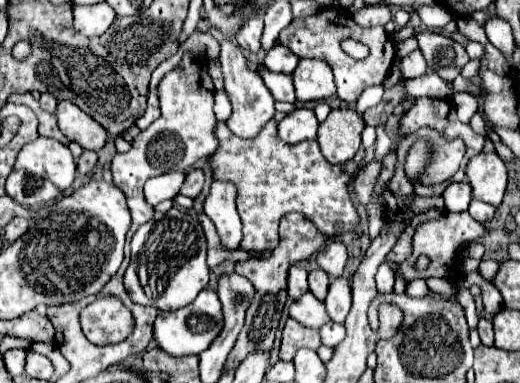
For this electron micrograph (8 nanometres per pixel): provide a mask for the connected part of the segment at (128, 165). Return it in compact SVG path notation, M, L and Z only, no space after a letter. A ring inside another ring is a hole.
M186 54L182 58L182 62L172 72L168 72L164 76L164 80L158 86L158 94L160 94L162 116L156 122L152 122L148 126L148 130L140 132L132 140L132 148L128 152L116 154L112 160L114 184L124 192L124 196L128 200L128 208L132 212L132 228L128 230L128 238L126 238L124 262L122 262L120 270L110 278L110 282L102 288L102 294L128 296L128 292L124 290L124 284L122 284L122 276L124 276L124 270L126 270L128 260L130 260L130 240L132 240L134 232L154 216L154 210L144 200L144 192L142 192L144 182L148 178L164 172L166 168L168 170L178 168L178 162L182 164L184 170L188 170L196 160L212 156L214 150L218 148L218 138L214 134L216 116L212 112L214 86L212 86L212 78L208 74L206 60L192 56L192 54Z

